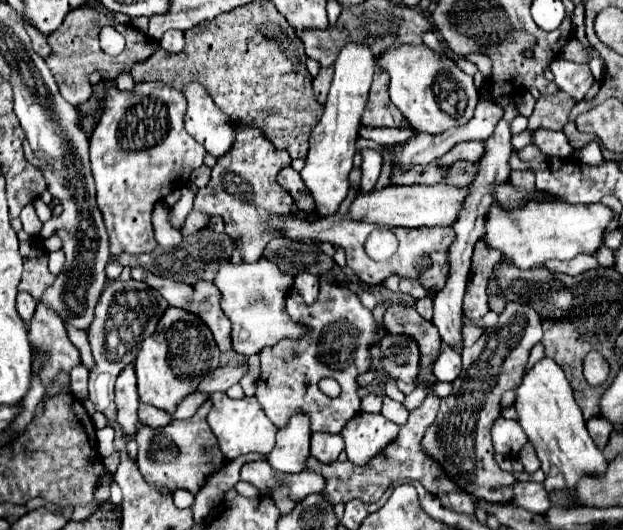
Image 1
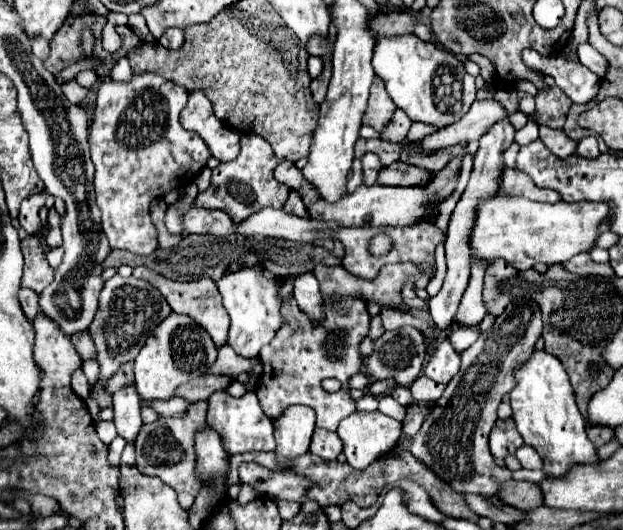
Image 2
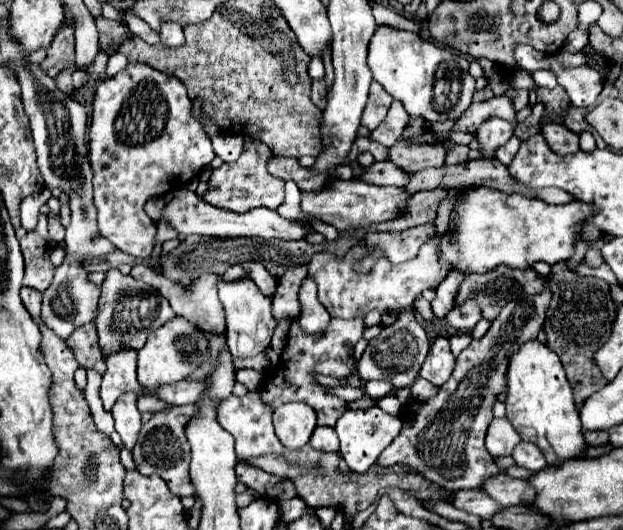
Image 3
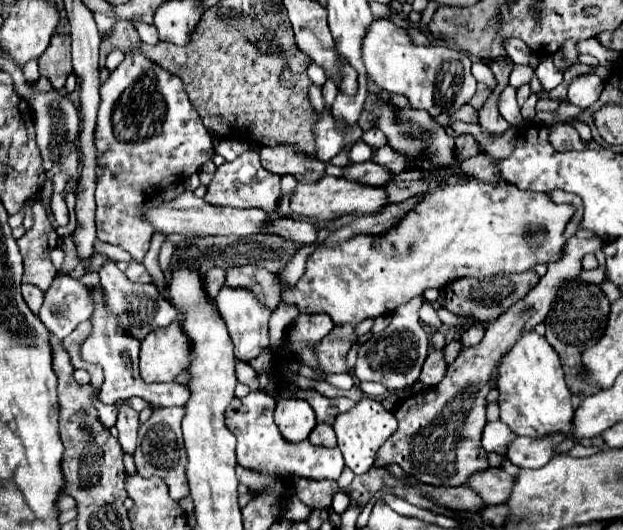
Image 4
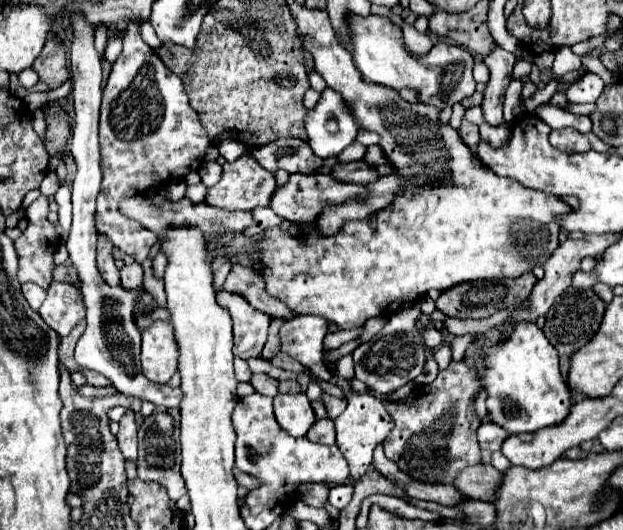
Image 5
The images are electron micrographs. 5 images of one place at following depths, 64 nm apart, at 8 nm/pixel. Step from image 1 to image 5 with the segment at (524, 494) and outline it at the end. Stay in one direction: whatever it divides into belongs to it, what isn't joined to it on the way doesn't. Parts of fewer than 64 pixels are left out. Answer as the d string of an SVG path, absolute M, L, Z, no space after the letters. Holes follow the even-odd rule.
M478 464L470 466L460 472L454 486L474 500L490 500L494 496L494 488L498 488L498 480L502 478L502 472L496 470L490 464Z

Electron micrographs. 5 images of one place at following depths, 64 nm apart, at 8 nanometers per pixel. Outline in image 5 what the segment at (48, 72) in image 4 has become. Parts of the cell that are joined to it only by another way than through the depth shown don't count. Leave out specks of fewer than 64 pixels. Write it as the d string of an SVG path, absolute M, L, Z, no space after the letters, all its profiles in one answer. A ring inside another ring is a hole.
M48 38L42 54L34 62L34 70L38 72L40 80L46 82L50 88L60 88L70 76L70 72L66 68L68 66L66 66L64 42L58 38Z

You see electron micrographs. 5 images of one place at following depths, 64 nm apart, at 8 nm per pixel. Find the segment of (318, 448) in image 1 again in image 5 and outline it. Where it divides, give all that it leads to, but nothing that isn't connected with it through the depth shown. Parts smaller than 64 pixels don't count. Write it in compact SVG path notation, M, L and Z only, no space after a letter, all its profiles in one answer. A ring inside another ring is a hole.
M316 420L314 426L308 430L308 440L310 442L320 442L320 444L336 444L334 436L334 422L332 420Z

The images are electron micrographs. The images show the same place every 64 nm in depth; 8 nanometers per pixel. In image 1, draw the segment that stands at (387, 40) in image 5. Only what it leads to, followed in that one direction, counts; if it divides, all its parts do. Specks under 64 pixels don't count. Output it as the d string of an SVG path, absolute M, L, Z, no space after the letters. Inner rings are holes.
M402 44L398 48L388 48L378 58L378 64L390 74L390 98L394 106L414 130L442 134L448 128L462 126L472 120L480 96L472 76L464 74L452 60L442 58L428 46Z

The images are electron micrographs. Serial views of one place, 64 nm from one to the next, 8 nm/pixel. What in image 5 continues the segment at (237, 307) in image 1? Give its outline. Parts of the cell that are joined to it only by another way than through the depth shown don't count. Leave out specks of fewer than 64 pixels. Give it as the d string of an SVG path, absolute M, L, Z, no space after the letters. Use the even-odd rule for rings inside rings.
M220 290L216 300L222 308L226 308L232 316L234 326L234 356L238 358L258 358L270 326L270 316L252 308L244 296Z

